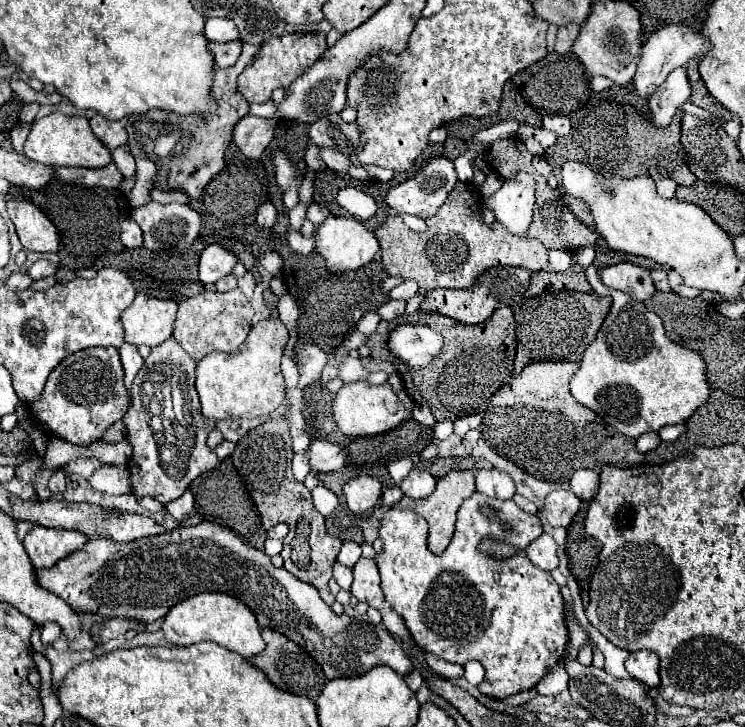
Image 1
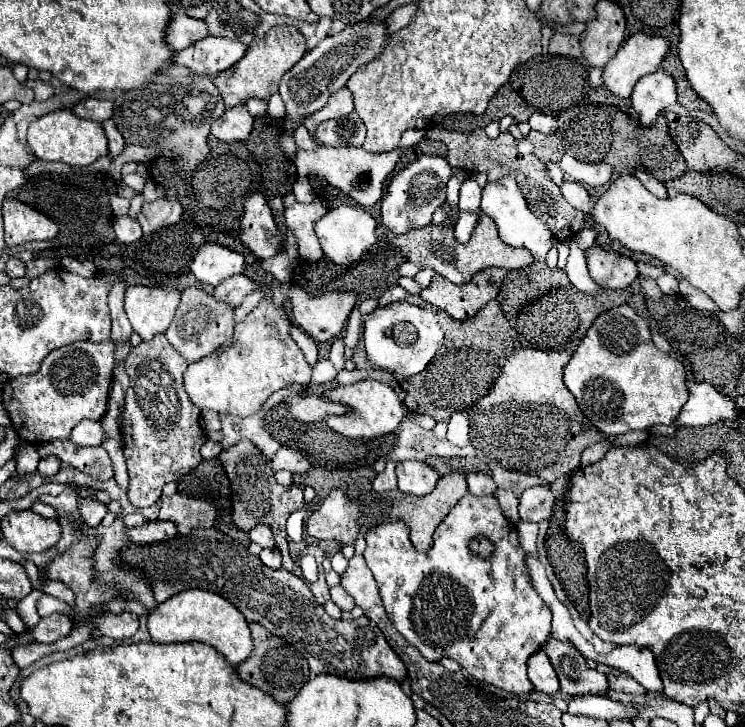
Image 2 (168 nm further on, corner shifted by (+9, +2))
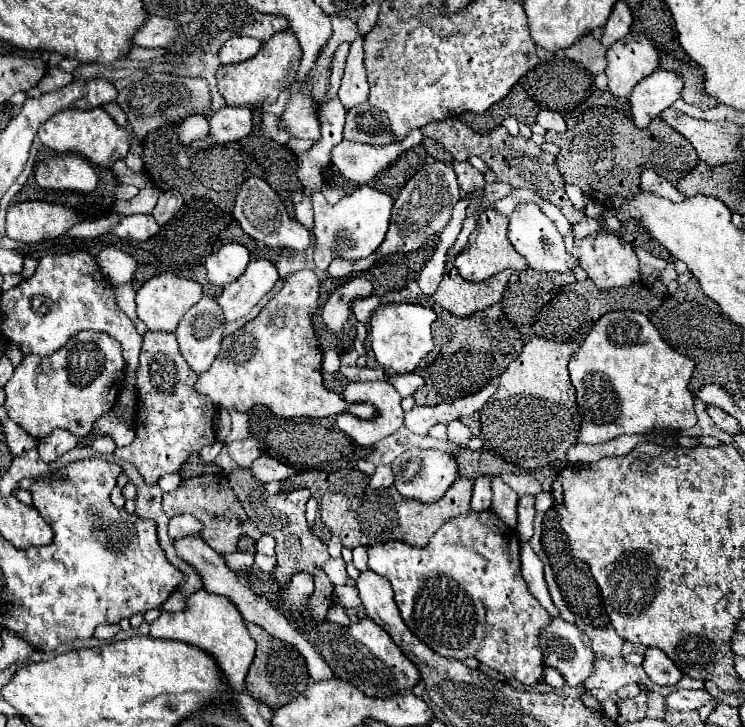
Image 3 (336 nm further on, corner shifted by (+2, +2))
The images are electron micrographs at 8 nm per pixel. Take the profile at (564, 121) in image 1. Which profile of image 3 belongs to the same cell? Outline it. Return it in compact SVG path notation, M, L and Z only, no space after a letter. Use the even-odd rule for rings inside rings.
M542 109L542 111L538 113L538 121L536 121L536 123L542 125L544 129L548 129L548 131L558 131L558 133L566 131L566 123L564 123L564 119L562 119L562 115L560 115L558 111Z

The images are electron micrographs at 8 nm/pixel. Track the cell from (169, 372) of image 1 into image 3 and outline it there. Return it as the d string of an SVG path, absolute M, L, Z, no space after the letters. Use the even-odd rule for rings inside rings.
M146 331L144 333L140 369L138 369L138 381L136 381L136 389L138 389L136 439L130 447L118 447L114 451L114 455L134 463L138 467L140 475L144 477L144 481L150 485L154 485L166 473L176 473L192 453L198 453L204 445L208 445L210 441L216 441L216 437L214 437L216 407L206 395L196 393L196 389L194 389L196 379L198 379L198 375L194 375L194 371L186 365L184 357L178 351L178 341L176 341L174 333L164 333L164 331Z

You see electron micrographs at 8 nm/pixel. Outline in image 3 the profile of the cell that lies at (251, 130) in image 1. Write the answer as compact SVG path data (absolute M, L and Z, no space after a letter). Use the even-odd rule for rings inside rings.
M222 107L210 117L210 139L194 141L190 147L210 147L212 143L238 141L250 135L252 131L252 111L248 107Z

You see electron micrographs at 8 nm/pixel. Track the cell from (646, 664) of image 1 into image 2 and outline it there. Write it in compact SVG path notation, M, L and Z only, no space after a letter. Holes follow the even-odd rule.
M625 645L615 647L609 657L601 657L601 663L621 669L637 683L641 683L647 691L661 691L663 683L659 679L659 671L653 659L653 653L639 645Z

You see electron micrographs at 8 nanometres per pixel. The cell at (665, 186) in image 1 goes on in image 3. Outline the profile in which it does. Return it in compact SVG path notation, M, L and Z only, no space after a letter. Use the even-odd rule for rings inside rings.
M642 169L642 173L640 173L640 189L648 191L648 193L654 193L658 197L666 197L666 199L670 199L674 203L680 203L680 201L686 199L670 181L666 181L662 175L658 175L652 169Z

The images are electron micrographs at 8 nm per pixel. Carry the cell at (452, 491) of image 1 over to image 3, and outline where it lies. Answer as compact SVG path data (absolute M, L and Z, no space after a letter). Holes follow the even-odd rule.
M458 477L454 485L446 491L446 495L430 505L422 505L414 499L402 497L394 487L388 489L366 489L360 497L344 497L340 493L326 493L322 497L322 521L330 527L334 535L338 535L344 547L354 549L356 545L376 545L386 541L404 541L414 547L424 547L430 537L440 529L442 523L464 515L470 511L474 481L468 477Z

